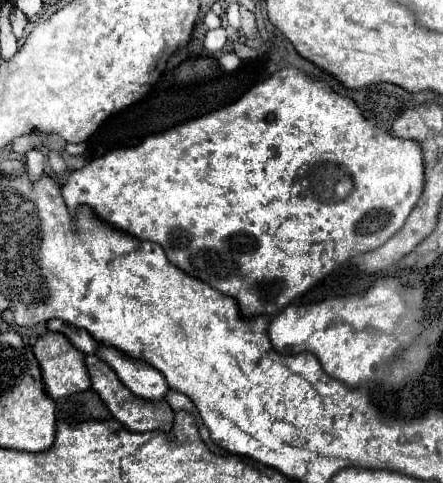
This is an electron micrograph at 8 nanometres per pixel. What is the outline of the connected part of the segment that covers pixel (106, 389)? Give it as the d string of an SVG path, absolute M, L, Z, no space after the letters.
M89 354L85 358L87 370L89 370L89 378L91 378L91 386L95 388L95 392L101 396L101 400L107 404L107 408L111 410L113 418L117 418L127 430L131 432L151 432L151 430L159 430L163 434L169 434L173 430L173 410L165 404L165 402L147 402L137 398L133 392L129 392L125 388L125 384L121 384L121 380L117 378L117 374L113 372L113 368L109 364L105 364L99 356Z

